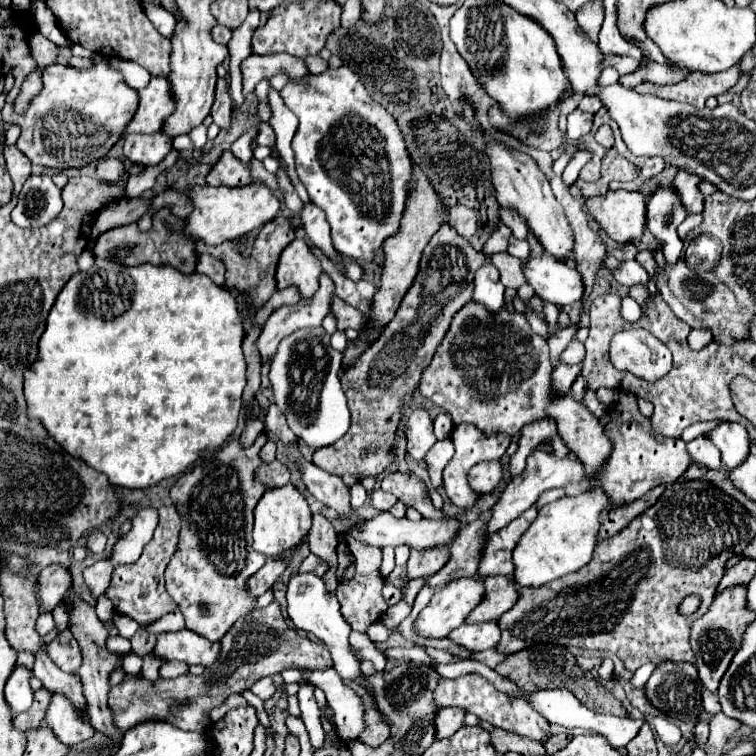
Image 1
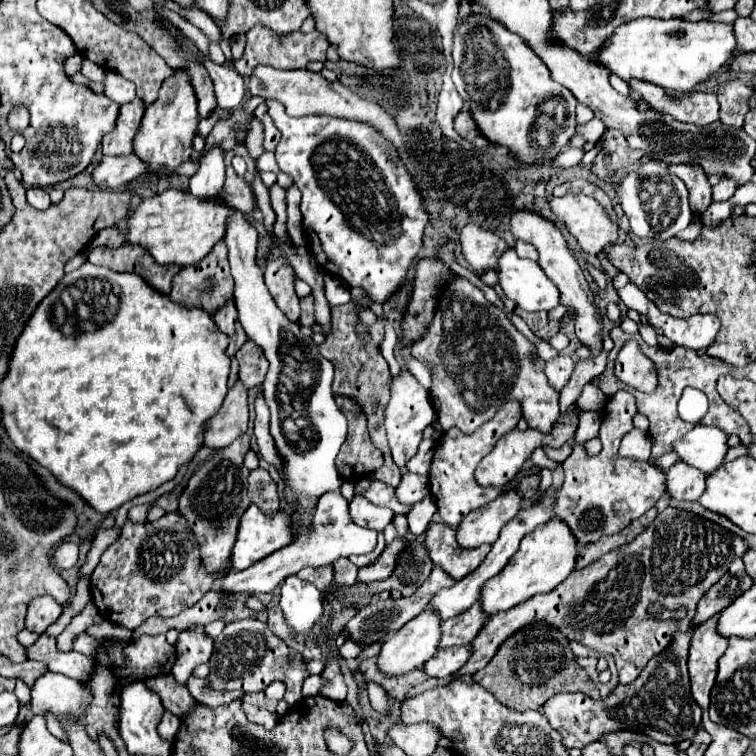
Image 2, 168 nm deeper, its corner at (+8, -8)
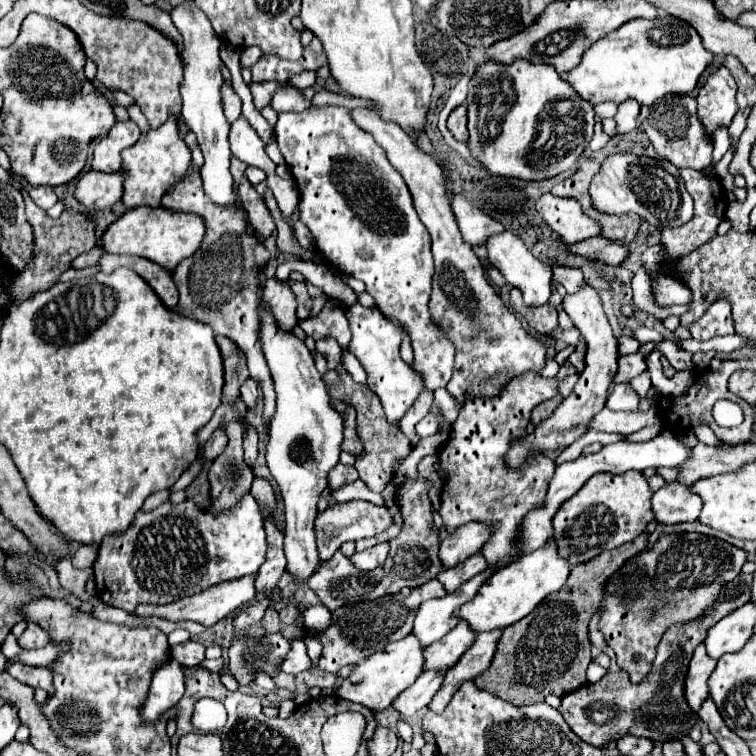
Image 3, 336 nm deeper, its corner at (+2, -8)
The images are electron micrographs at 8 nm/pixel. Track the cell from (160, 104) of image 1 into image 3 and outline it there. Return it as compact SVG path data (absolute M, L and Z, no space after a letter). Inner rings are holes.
M117 121L105 139L95 147L91 169L99 173L115 173L121 167L121 151L135 145L141 131L129 121Z

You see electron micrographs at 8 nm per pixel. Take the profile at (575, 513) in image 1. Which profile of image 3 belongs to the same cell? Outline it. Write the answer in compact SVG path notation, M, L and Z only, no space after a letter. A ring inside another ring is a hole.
M553 541L545 543L545 547L523 555L519 561L507 565L501 571L495 571L477 591L477 595L467 601L461 609L457 609L455 617L465 621L475 633L493 631L493 629L505 629L513 625L515 621L529 615L547 595L559 591L569 575L571 567L557 555L557 549L553 547Z

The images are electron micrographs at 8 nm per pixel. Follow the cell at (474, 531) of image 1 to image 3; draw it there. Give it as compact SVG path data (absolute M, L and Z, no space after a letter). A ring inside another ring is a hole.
M431 579L429 583L411 589L411 595L407 595L407 597L397 593L397 595L385 595L381 599L375 599L375 601L339 607L337 611L331 613L329 627L319 635L319 641L323 645L323 653L321 653L321 659L319 659L321 671L337 673L341 667L355 665L361 659L381 651L387 643L407 637L413 629L413 619L415 619L417 607L427 599L445 597L445 595L447 593L441 587L441 583L437 579Z

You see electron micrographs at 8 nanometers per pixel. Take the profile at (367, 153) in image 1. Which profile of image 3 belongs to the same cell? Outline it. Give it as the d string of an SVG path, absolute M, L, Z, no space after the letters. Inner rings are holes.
M313 105L303 113L279 113L275 141L301 195L299 219L309 227L317 251L323 253L335 271L363 281L367 293L375 299L377 309L387 319L399 321L399 325L407 331L415 351L415 361L411 367L421 375L423 385L431 391L445 387L453 373L455 345L429 315L431 279L435 273L431 239L429 231L419 221L411 193L399 171L389 163L385 151L375 143L373 135L357 127L349 109L339 105Z

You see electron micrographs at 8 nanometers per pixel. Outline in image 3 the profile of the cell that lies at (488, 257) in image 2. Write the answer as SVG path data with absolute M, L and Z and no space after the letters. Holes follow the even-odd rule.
M461 195L453 197L451 209L455 213L459 231L469 245L483 245L485 239L489 239L489 235L505 231L505 227L501 223L497 223L493 217L485 215L483 209L475 207Z

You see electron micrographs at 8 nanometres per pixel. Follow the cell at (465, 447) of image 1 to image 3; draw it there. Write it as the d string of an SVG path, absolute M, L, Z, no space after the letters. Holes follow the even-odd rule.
M527 371L511 379L495 397L469 399L451 425L447 443L441 447L439 463L449 471L449 483L441 493L439 515L447 529L457 529L471 521L487 523L491 527L493 533L481 549L489 569L501 569L501 563L509 565L521 557L521 551L515 547L521 523L529 511L543 507L545 503L547 485L557 463L545 453L531 453L521 469L511 469L505 463L505 455L511 443L527 433L533 407L553 395L557 395L557 379L545 379ZM524 467L526 475L523 475Z

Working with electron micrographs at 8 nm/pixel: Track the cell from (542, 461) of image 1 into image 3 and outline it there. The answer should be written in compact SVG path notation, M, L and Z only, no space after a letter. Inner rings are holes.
M467 523L455 529L451 535L443 537L439 547L441 569L451 569L457 563L463 563L471 555L479 553L487 537L489 537L489 527L481 523Z

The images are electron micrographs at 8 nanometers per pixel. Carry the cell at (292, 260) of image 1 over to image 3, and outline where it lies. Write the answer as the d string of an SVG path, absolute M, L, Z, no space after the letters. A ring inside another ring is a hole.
M267 279L263 283L261 301L265 301L273 313L275 325L281 331L291 331L297 325L297 301L293 291L287 287L287 283L279 283L275 279Z

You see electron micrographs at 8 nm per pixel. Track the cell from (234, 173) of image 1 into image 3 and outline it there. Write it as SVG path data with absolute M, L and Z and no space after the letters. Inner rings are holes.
M247 179L241 181L239 193L241 193L241 201L243 201L243 207L247 211L253 231L261 235L263 239L267 239L275 231L275 223L273 223L273 217L269 215L269 209L265 207L263 197L255 191L255 187Z

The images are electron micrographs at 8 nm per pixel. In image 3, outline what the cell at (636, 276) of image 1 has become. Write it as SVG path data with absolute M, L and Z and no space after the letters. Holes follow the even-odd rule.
M717 299L705 315L689 327L689 331L697 341L707 341L717 335L735 335L731 303L727 299Z

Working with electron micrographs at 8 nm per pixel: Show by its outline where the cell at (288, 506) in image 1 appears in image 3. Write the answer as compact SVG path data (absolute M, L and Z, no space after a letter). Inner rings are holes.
M243 495L243 499L233 509L219 515L213 515L203 507L197 507L193 499L187 499L179 505L165 501L153 511L139 511L125 535L109 535L103 541L99 557L93 565L97 597L107 605L125 611L133 611L139 603L173 603L181 597L193 595L221 581L255 575L259 567L265 563L265 551L265 529L253 495Z

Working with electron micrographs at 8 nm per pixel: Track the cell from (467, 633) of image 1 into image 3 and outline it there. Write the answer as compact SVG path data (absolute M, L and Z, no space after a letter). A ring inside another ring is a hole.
M421 673L419 679L409 687L405 689L395 701L393 701L393 707L399 711L399 715L403 719L415 715L419 709L427 707L431 697L435 695L435 691L439 689L441 681L443 681L445 673L441 675L429 675L429 673Z

